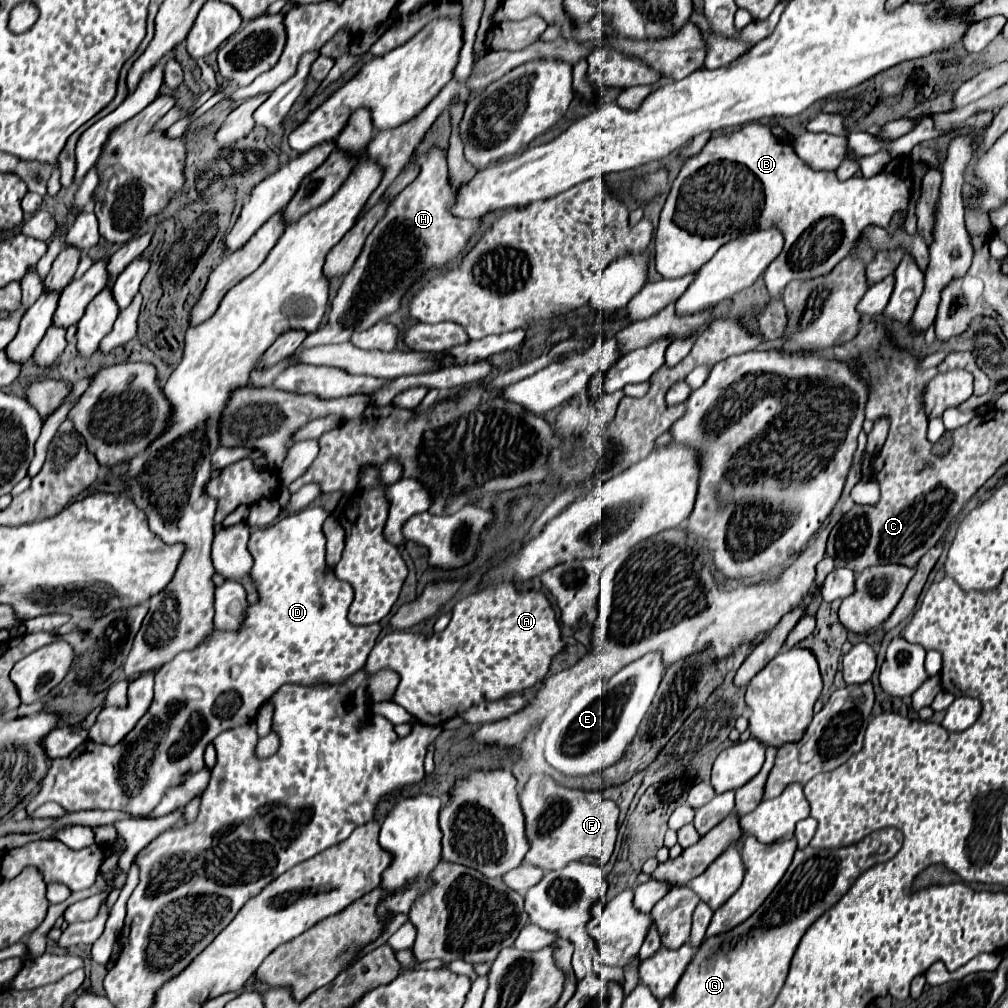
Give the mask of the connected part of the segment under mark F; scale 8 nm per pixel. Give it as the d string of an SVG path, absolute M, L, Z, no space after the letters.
M531 776L521 792L521 808L527 824L527 840L531 850L525 862L543 870L559 870L575 860L595 860L605 866L613 854L617 840L617 818L619 808L613 800L605 800L601 792L569 790L545 776Z

